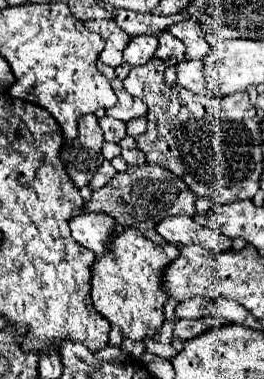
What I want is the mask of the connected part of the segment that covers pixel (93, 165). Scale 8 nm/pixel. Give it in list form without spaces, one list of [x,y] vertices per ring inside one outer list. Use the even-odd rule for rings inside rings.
[[[95,114],[81,116],[79,136],[75,140],[65,142],[61,148],[61,162],[77,188],[89,186],[93,174],[101,168],[103,142],[105,138],[99,128],[97,116]]]

